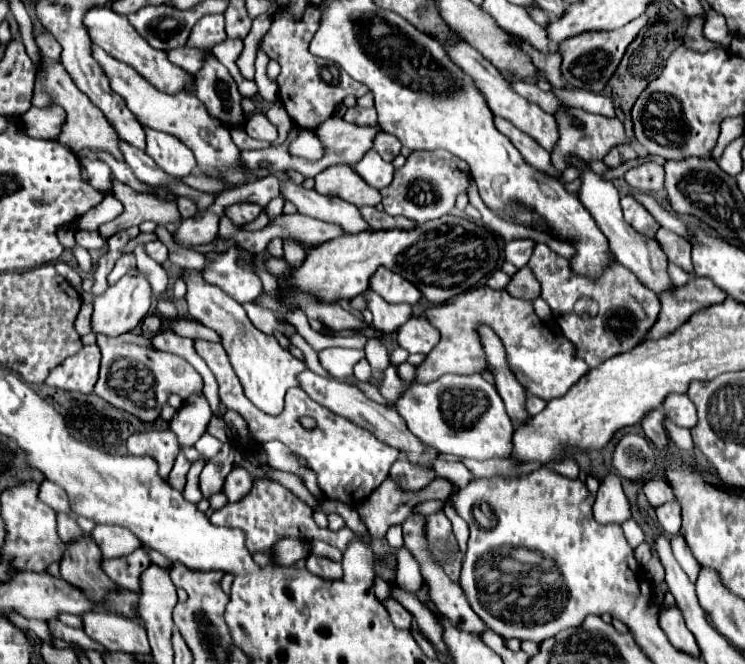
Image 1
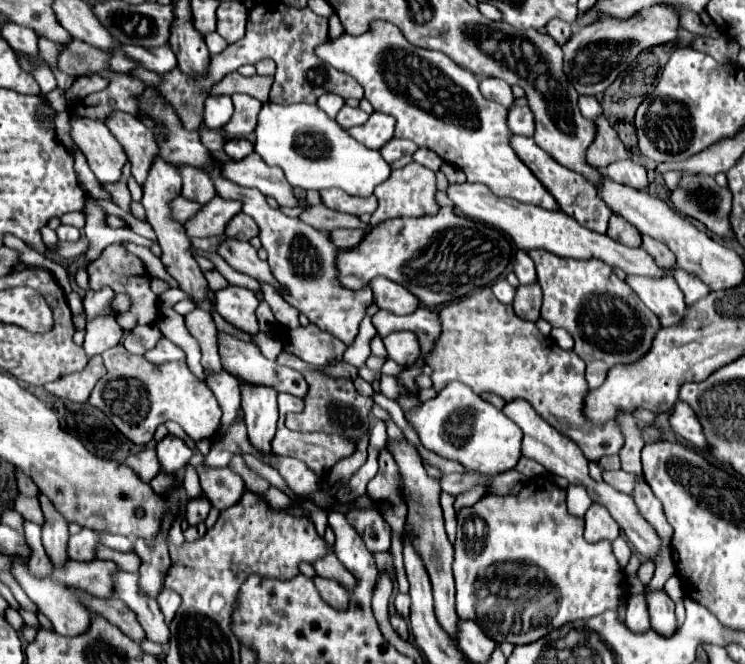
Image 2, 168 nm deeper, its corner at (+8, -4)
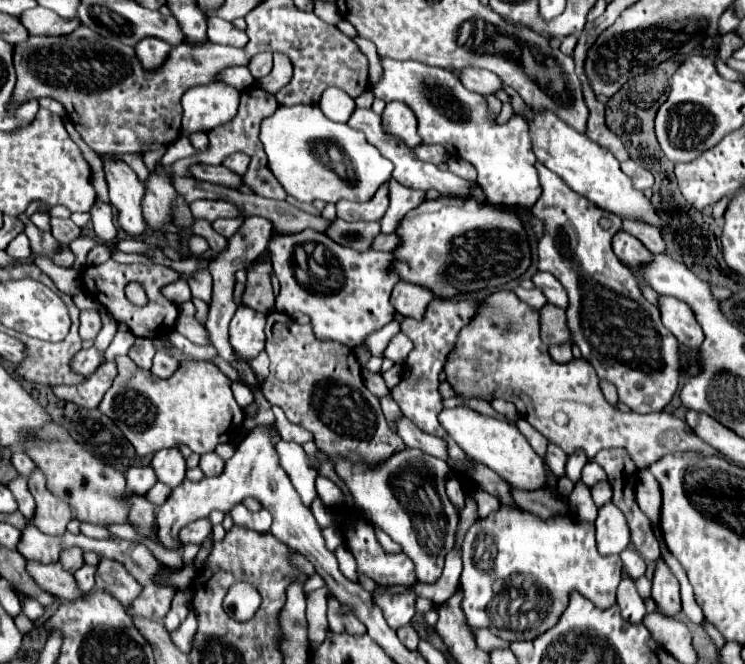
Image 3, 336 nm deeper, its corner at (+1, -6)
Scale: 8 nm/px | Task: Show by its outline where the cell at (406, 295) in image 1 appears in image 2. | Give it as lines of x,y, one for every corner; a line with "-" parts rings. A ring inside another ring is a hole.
376,277
370,285
374,289
374,301
380,309
392,311
396,315
408,315
416,311
420,305
416,295
412,295
408,289
404,289
402,285
396,285
386,277

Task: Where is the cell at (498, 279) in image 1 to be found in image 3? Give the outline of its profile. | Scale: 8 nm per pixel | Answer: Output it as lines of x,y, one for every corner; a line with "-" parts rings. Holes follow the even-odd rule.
515,287
515,295
519,295
519,299
523,299
525,303
529,303
535,309
541,309
547,299
539,289
523,289
523,287

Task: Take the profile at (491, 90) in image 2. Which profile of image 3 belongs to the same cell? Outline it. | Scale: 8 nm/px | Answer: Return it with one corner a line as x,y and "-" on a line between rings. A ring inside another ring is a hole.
467,67
467,69
461,69
459,71
459,79
461,83
469,89
469,91
475,91
483,97
487,95
495,95
497,91
501,91
501,79
497,75
493,75
491,71
485,71
485,69
473,69
473,67

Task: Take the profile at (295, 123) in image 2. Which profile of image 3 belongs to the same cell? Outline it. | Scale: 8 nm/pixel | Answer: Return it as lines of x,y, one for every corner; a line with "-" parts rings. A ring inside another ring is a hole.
293,105
293,107
279,107
273,115
263,119
261,123
261,143
265,147
265,153
269,157
269,169
277,177
277,181
283,185
283,189
293,195
299,201
311,203
313,199
331,201
337,203
339,199
347,197
373,197
375,191
391,179
393,163
385,159
375,145
371,145
361,131
355,131
347,123
335,123
327,119
317,105
-
319,143
325,143
325,149
319,149
-
335,143
337,155
329,155
327,147

